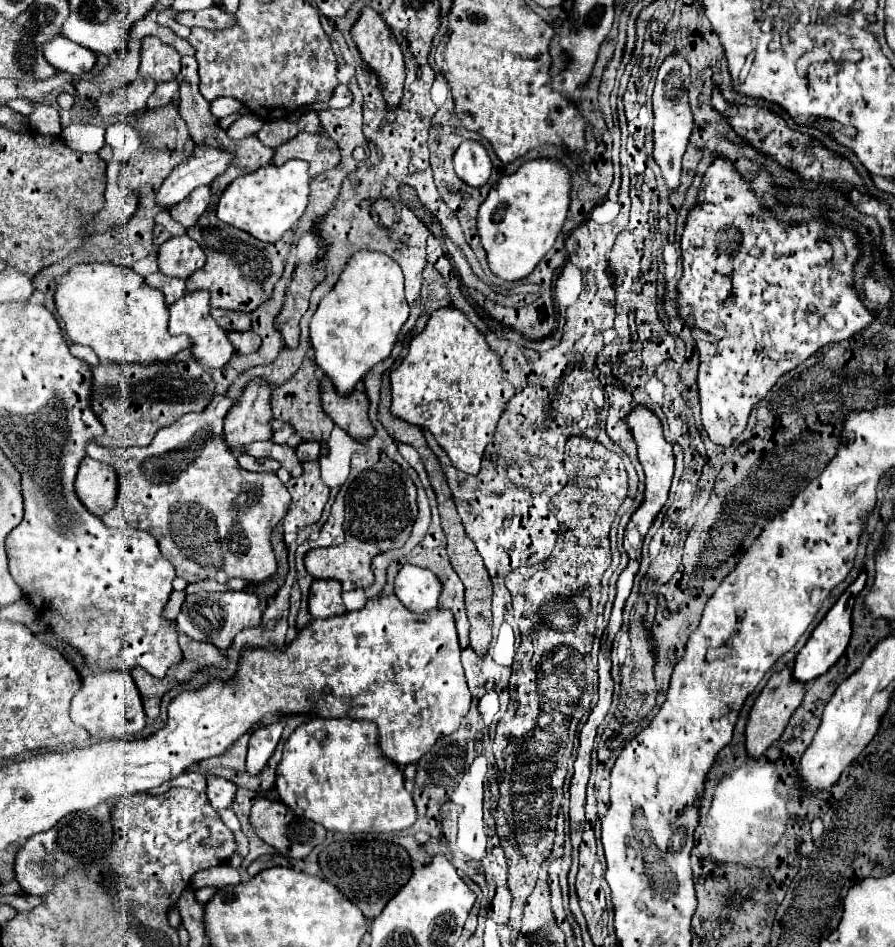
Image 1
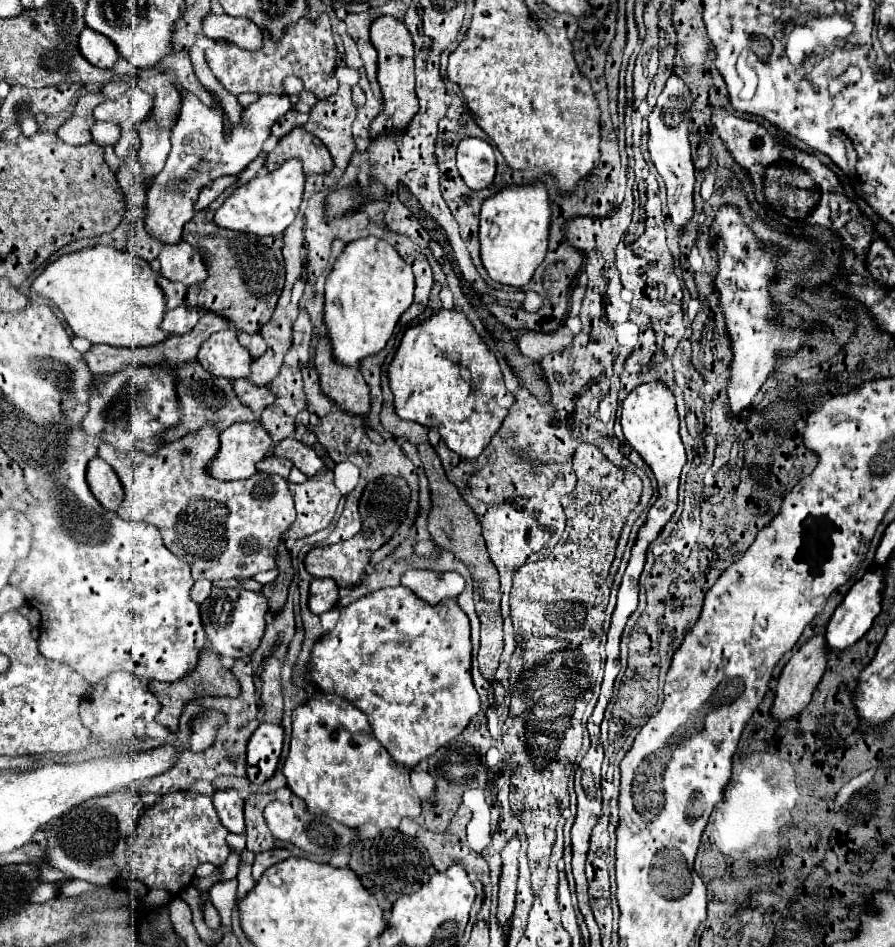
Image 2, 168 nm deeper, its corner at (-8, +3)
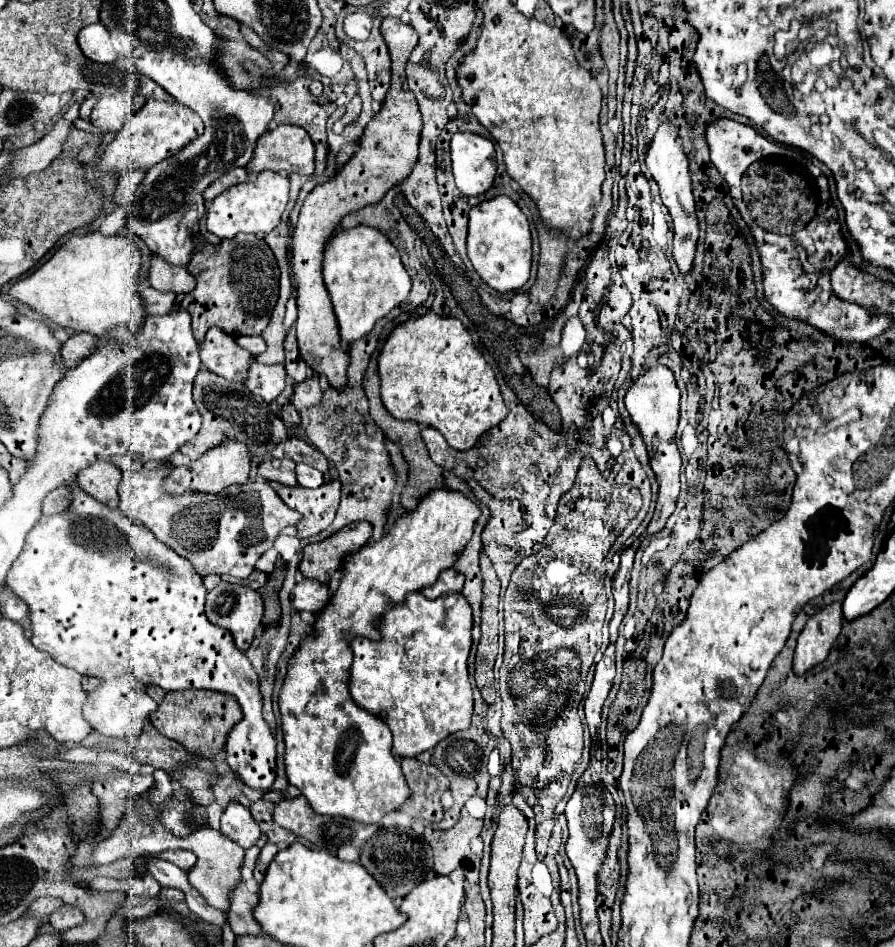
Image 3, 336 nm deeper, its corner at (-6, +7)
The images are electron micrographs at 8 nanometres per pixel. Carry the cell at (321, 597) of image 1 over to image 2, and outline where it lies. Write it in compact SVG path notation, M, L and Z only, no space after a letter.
M315 578L309 588L309 610L313 614L323 614L335 608L339 602L339 586L335 580Z

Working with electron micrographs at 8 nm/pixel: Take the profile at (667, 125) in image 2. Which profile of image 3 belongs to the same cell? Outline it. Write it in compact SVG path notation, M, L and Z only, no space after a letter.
M663 114L661 126L651 142L651 148L647 152L647 166L653 174L653 178L659 184L661 190L661 200L667 206L673 226L675 226L675 238L673 238L673 260L681 272L681 276L691 274L693 270L693 260L695 260L695 246L699 238L699 228L697 228L697 216L695 216L695 198L693 198L693 186L691 186L691 176L689 176L689 162L687 156L683 154L681 144L677 144L677 128L669 122L669 118Z

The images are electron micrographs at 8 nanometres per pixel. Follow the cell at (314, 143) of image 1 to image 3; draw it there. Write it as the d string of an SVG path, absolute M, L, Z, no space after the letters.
M279 124L257 140L255 156L245 166L249 172L273 170L279 174L305 174L315 170L315 146L309 134L299 126Z

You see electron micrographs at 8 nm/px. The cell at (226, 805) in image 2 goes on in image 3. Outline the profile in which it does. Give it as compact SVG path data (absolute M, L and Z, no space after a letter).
M231 802L221 816L221 832L243 848L251 848L259 840L259 824L253 820L251 812L239 802Z

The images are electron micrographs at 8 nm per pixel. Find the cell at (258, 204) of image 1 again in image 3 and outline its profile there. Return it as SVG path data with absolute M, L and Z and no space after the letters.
M263 170L255 180L237 184L213 198L207 210L207 230L219 238L235 238L239 232L245 234L269 234L279 222L289 200L289 178L273 170Z

